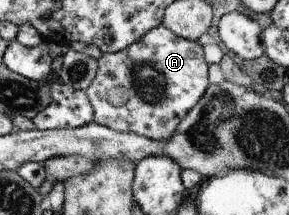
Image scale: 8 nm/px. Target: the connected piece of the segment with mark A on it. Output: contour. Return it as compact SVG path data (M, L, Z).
M159 25L123 51L103 53L97 78L85 91L93 106L93 122L117 132L135 133L153 140L169 140L210 85L204 50Z

